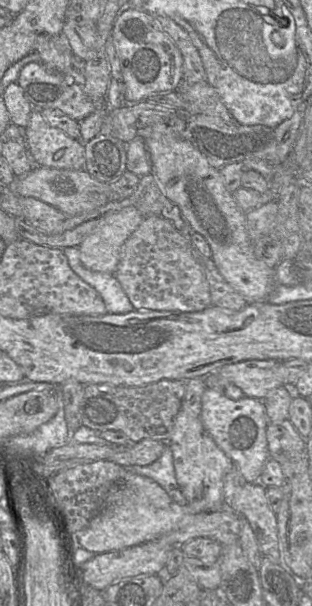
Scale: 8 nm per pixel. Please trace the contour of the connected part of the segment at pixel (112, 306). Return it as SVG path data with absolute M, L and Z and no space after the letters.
M79 247L63 249L72 270L85 282L94 287L104 301L110 314L126 314L134 307L115 274L95 272L87 269L80 260Z

